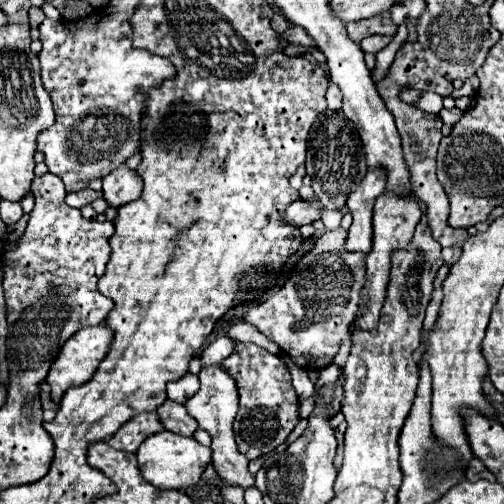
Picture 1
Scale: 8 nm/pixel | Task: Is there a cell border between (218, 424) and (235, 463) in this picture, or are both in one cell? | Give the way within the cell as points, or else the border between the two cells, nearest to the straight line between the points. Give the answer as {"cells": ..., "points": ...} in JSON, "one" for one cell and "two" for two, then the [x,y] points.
{"cells":"one","points":[[226,442]]}

